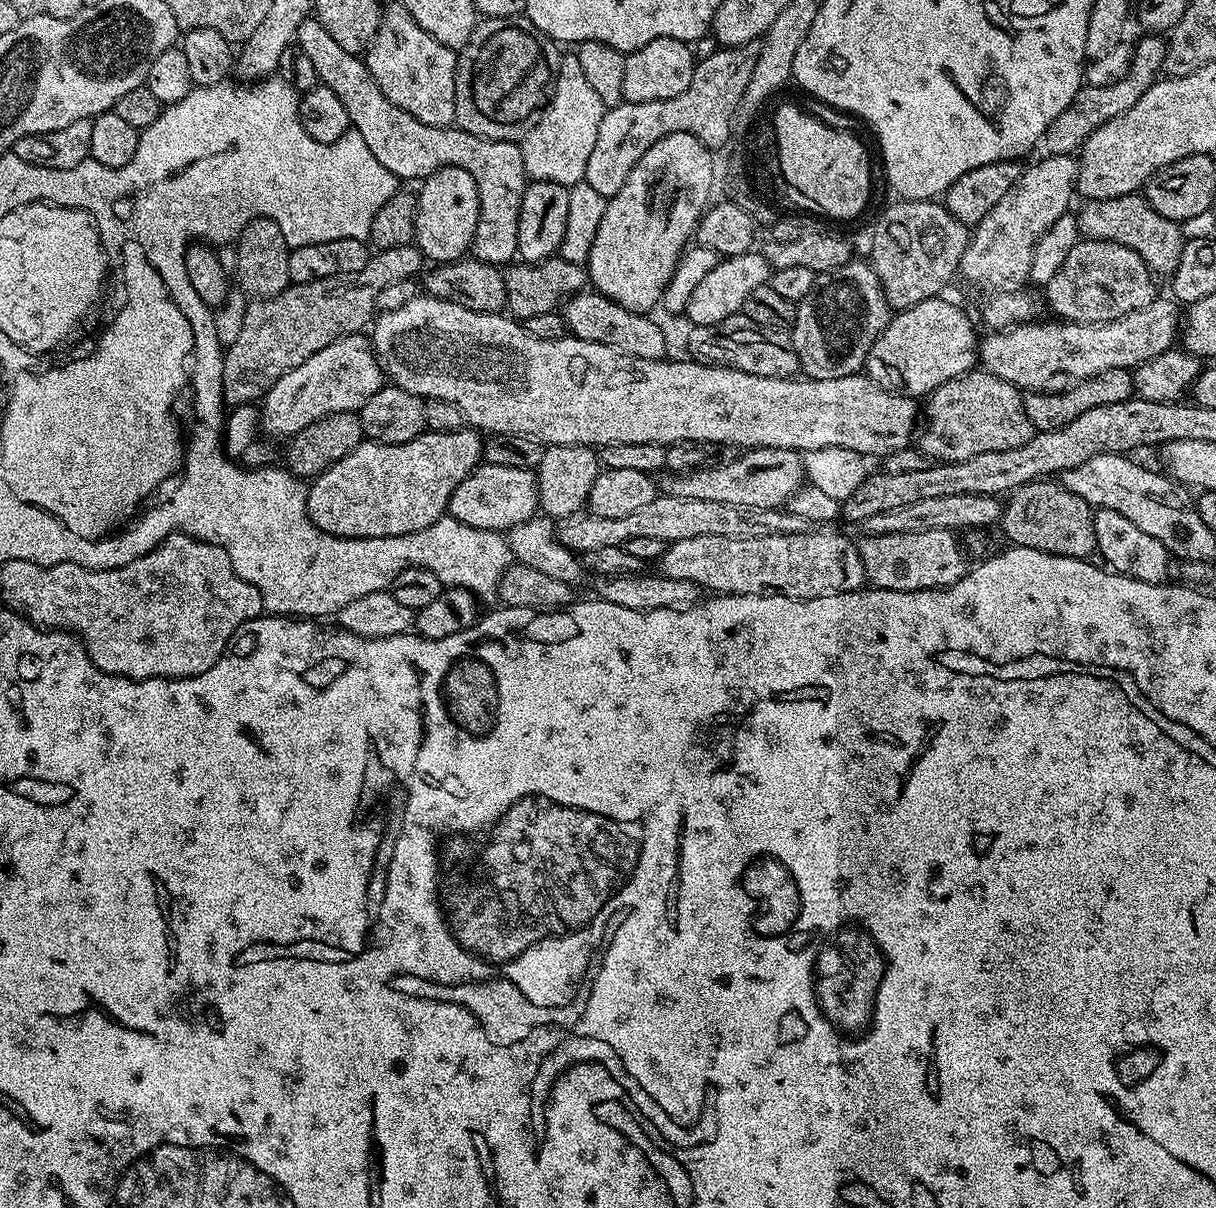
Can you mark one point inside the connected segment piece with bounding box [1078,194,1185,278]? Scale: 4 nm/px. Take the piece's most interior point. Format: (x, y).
(1129, 220)

